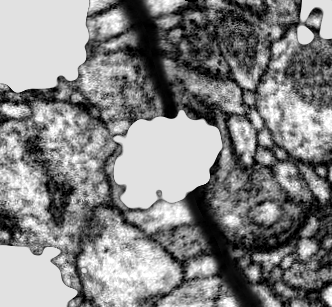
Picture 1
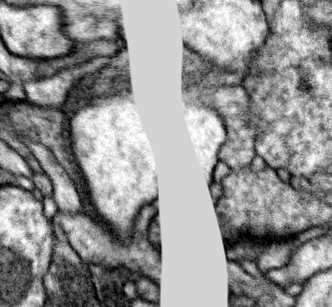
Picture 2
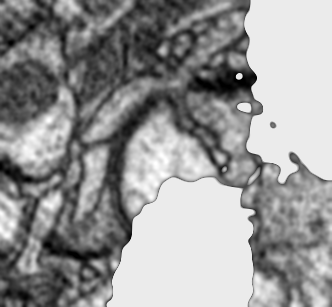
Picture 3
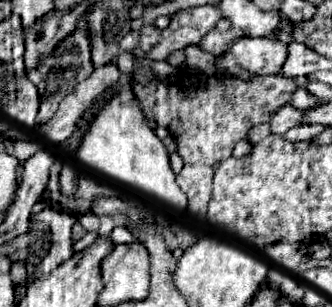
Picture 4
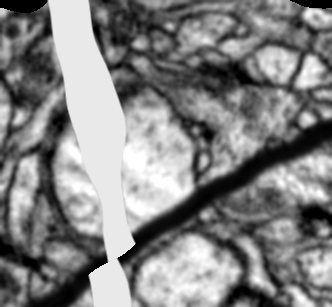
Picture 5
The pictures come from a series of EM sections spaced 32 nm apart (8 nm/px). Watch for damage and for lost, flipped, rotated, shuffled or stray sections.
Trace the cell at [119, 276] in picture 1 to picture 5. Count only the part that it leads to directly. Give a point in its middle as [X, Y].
[180, 287]

